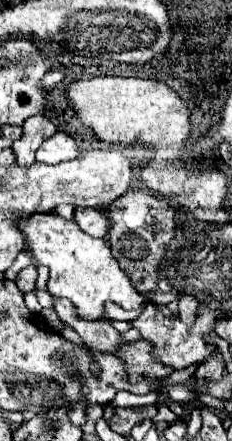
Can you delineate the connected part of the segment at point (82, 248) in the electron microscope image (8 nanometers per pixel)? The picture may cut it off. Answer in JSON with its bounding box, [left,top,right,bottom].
[19,214,145,320]

